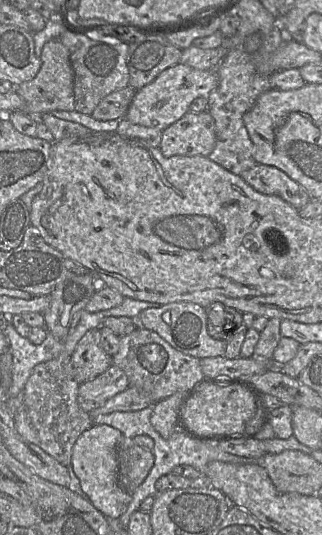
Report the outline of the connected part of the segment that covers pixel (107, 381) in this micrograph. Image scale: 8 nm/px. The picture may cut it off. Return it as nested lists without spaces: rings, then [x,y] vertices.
[[[111,365],[104,373],[79,386],[77,402],[84,412],[89,413],[128,387],[125,372],[119,367]]]

